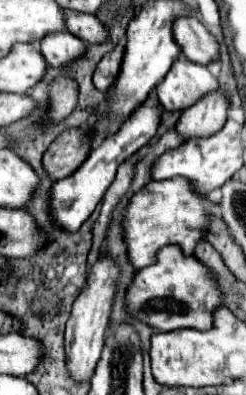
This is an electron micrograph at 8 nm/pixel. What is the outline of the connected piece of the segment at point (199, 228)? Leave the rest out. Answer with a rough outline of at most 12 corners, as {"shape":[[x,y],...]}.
{"shape":[[188,180],[148,182],[122,212],[138,270],[158,248],[192,256],[208,220]]}

